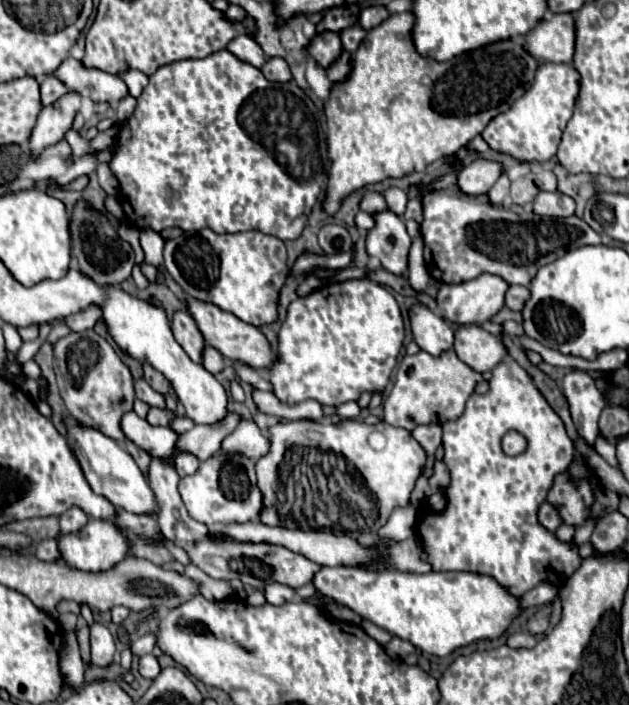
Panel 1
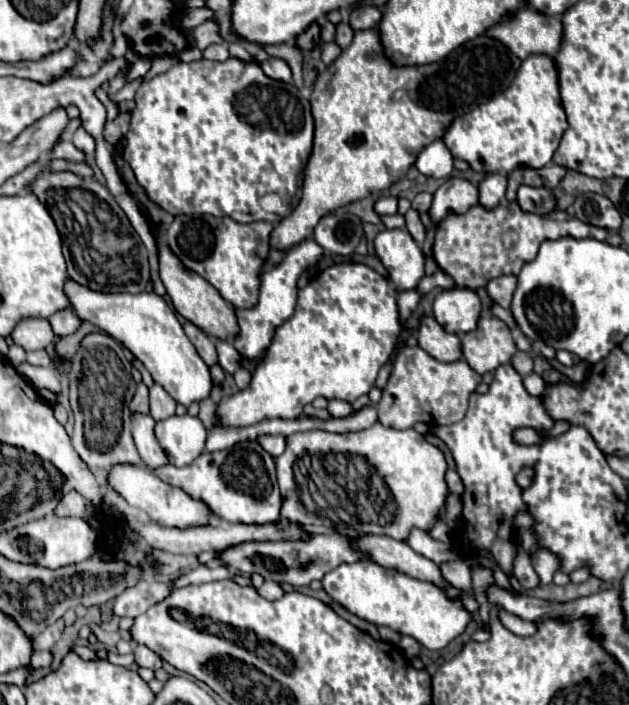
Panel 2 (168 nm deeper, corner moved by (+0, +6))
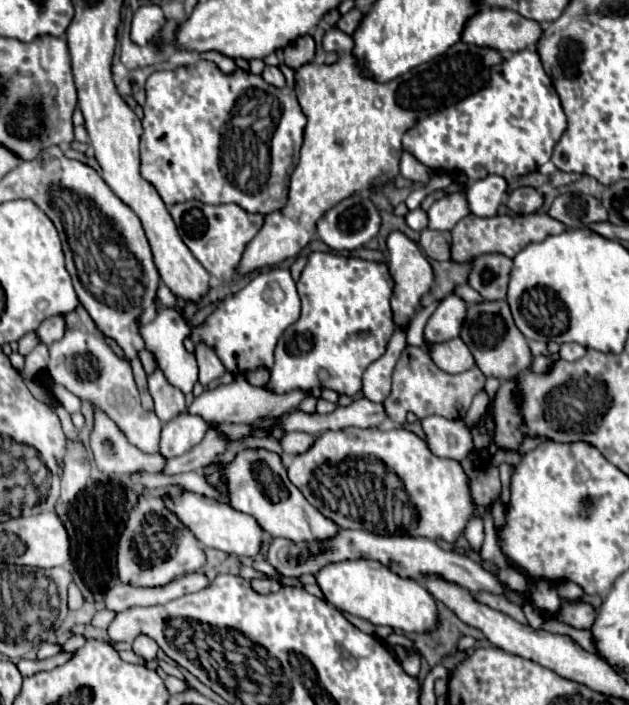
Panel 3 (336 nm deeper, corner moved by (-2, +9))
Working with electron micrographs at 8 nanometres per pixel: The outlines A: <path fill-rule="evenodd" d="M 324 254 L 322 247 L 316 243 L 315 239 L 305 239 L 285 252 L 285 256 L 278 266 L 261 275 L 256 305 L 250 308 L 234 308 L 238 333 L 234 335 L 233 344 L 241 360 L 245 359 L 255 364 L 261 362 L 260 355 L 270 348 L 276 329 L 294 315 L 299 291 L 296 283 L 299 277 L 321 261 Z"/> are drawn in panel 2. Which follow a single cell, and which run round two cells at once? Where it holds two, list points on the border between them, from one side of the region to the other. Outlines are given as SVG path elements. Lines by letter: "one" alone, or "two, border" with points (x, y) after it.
A: one

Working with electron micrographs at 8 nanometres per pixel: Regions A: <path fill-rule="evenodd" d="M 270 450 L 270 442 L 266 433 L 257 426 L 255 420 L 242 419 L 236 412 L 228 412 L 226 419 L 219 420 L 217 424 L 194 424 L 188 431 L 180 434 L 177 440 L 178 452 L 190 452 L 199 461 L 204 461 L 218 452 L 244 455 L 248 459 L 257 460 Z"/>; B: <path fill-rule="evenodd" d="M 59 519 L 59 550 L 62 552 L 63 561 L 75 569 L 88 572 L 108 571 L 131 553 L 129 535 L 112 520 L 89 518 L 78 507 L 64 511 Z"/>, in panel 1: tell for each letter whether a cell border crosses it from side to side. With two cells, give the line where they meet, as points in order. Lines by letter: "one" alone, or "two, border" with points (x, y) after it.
A: two, border (241, 418), (221, 441), (221, 450)
B: two, border (89, 518), (79, 530), (68, 534), (61, 534)

